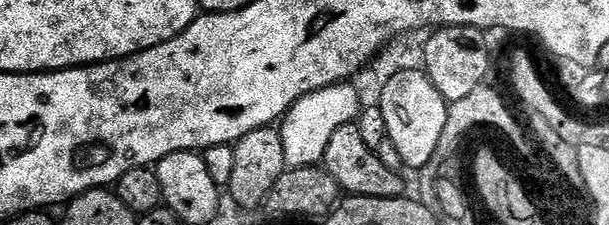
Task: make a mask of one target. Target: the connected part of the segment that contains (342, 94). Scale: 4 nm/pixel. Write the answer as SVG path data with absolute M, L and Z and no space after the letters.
M351 84L321 88L299 97L281 119L288 167L300 170L306 166L319 166L325 156L325 148L329 148L329 140L333 140L333 132L337 132L337 128L342 126L352 125L358 119L360 109L359 94Z

